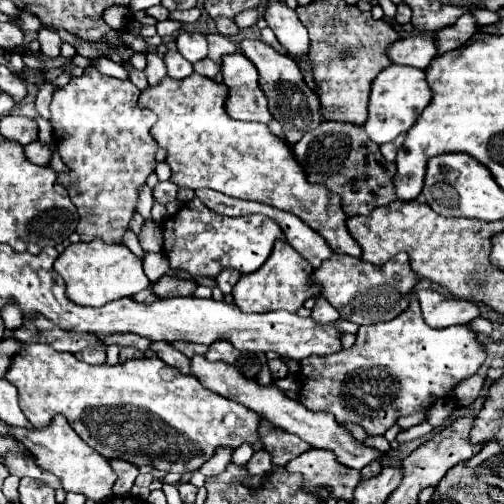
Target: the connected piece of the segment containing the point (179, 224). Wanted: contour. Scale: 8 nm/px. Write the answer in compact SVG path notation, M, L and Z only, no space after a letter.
M193 198L189 202L189 206L183 206L173 218L167 218L163 224L163 254L167 256L171 268L181 268L185 272L189 272L191 276L199 274L199 276L209 276L215 278L223 268L235 268L241 274L247 272L255 272L257 268L263 266L263 262L269 258L273 244L277 240L285 240L281 228L267 216L263 214L249 214L249 216L239 216L239 218L229 218L223 214L217 214L213 210L209 210L199 198Z

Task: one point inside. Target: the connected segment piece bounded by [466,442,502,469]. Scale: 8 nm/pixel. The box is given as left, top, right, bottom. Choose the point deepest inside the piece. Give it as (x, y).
(493, 448)

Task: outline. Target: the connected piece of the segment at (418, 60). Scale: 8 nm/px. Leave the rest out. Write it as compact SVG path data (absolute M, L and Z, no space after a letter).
M409 36L391 44L387 54L393 64L407 64L425 70L439 52L433 36Z

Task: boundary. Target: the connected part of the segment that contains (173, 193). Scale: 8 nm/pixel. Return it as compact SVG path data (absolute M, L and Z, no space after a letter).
M159 182L155 188L153 188L153 198L159 202L159 204L167 204L171 200L177 198L177 184L173 182Z

